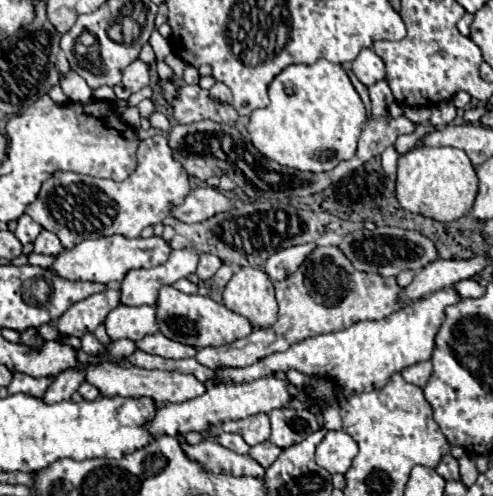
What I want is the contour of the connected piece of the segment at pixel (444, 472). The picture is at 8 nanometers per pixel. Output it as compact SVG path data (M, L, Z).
M444 454L440 464L436 466L436 472L444 478L444 480L460 480L458 476L458 460L450 454Z

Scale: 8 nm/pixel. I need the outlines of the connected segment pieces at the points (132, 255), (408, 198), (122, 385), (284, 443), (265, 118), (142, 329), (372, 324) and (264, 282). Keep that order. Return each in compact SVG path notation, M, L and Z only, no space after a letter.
M108 236L96 240L82 240L78 246L64 250L56 256L50 270L64 280L82 280L82 282L100 282L104 286L118 286L124 276L134 268L152 268L168 260L170 246L162 238L124 238L124 236Z
M416 146L398 158L396 198L400 206L412 214L422 214L438 222L458 220L472 206L476 192L476 172L464 150Z
M98 364L96 368L88 368L88 382L96 384L96 388L104 396L150 396L158 404L166 402L186 402L192 398L198 398L206 392L206 386L192 374L182 374L182 372L166 372L166 370L146 370L138 368L134 364Z
M272 410L270 442L278 448L290 448L318 430L318 420L308 410Z
M318 60L312 66L292 64L270 88L270 104L252 112L248 132L254 148L266 158L308 172L330 172L342 160L356 154L362 124L366 122L364 104L340 64Z
M120 304L106 316L106 330L112 340L130 338L142 340L148 334L158 334L156 306L124 306Z
M442 288L432 292L432 296L426 296L424 300L414 300L412 304L406 304L404 308L392 312L382 320L356 322L342 332L306 338L288 348L286 352L266 356L264 360L252 366L224 368L218 372L224 380L228 380L228 384L242 384L262 376L284 374L288 370L298 370L306 376L328 374L338 384L340 392L346 396L352 392L368 390L372 386L384 386L390 376L400 372L402 368L430 360L434 350L434 338L444 322L444 310L452 304L458 304L460 300L462 298L454 288Z
M240 268L224 288L224 306L248 318L256 328L276 322L274 282L260 268Z

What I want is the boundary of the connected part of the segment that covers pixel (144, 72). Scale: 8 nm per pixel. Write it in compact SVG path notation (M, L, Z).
M134 60L122 72L122 82L114 87L116 97L128 99L130 94L138 92L140 88L144 88L148 84L150 84L150 66L144 64L142 60Z

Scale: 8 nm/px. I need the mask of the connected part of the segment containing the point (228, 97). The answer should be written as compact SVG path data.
M216 82L216 84L210 88L210 92L212 92L212 98L224 100L224 102L232 102L232 92L230 92L230 88L228 88L226 84L222 84L222 82Z

